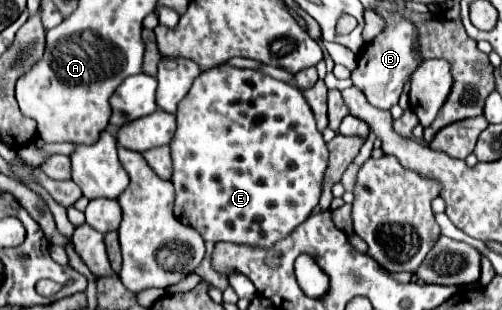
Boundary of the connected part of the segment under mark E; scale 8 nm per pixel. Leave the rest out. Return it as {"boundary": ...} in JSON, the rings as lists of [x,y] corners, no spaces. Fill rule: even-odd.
{"boundary":[[[214,66],[204,70],[178,104],[178,130],[170,142],[176,188],[174,214],[206,242],[272,246],[300,226],[320,200],[328,150],[302,92],[258,70]]]}

